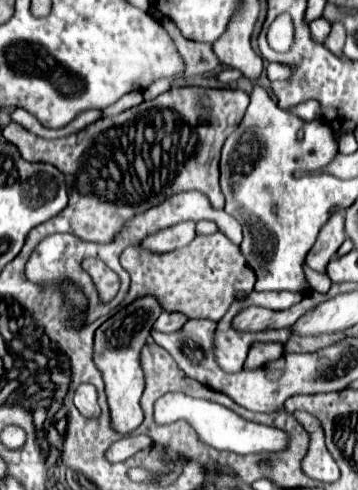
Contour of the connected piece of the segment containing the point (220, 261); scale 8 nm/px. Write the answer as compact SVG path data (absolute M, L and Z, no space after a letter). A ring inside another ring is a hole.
M221 233L195 237L187 247L161 255L141 247L127 247L121 253L121 265L131 275L131 289L123 301L123 307L139 297L151 295L159 301L163 311L179 311L189 319L219 321L235 301L235 293L246 291L249 294L256 282L255 273L245 263L239 247Z

